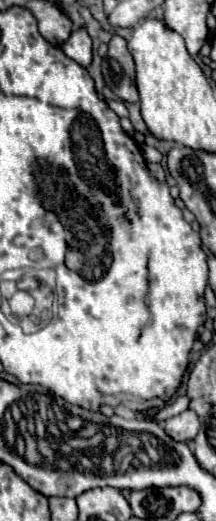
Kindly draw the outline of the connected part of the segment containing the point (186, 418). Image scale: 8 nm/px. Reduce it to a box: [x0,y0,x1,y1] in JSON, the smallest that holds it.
[164,410,200,442]

